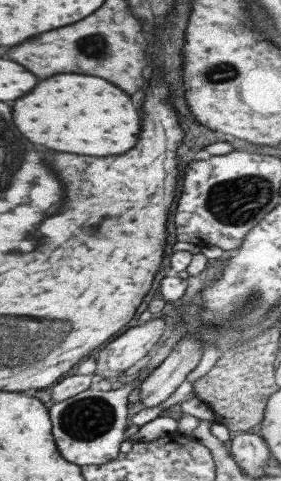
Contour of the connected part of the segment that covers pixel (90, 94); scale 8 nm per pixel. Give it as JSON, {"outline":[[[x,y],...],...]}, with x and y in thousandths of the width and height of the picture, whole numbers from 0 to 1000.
{"outline":[[[199,156],[164,164],[114,189],[100,202],[57,210],[57,260],[114,297],[171,301],[199,314],[278,318],[278,322],[335,322],[335,326],[384,326],[384,322],[434,322],[470,310],[498,281],[498,235],[420,181],[391,177],[377,164],[327,160],[327,156]]]}

